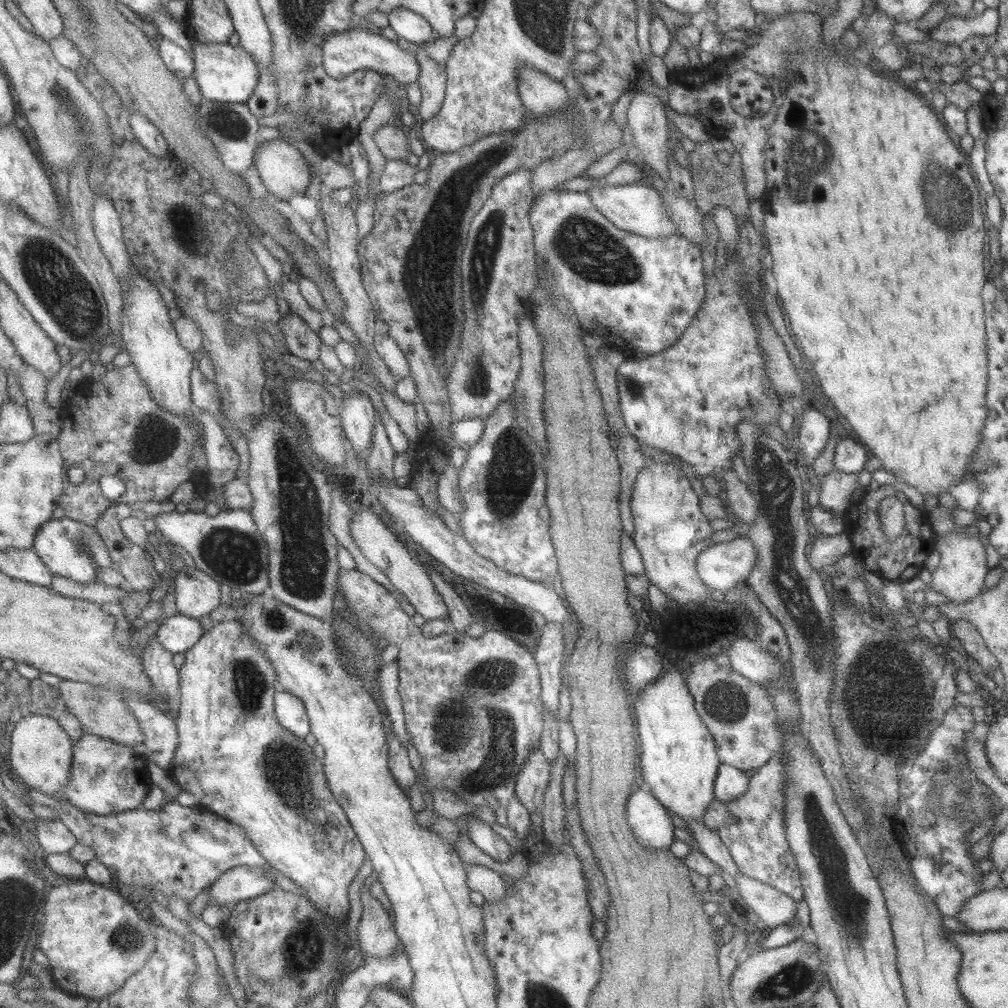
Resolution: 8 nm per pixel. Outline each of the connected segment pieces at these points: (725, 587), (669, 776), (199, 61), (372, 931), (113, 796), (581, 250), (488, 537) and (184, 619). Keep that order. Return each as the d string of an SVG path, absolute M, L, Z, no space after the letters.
M735 537L730 541L711 544L699 553L696 560L696 569L702 583L708 588L710 599L719 594L730 594L738 584L744 582L749 576L756 561L757 549L749 537Z
M664 670L661 676L642 688L635 696L633 712L636 714L636 724L640 734L640 764L644 787L668 812L672 812L682 820L702 822L705 809L714 800L713 782L720 762L716 754L715 742L697 716L693 697L682 681L681 670Z
M191 38L194 51L195 72L193 78L197 80L203 99L217 100L227 103L246 103L253 94L260 77L257 61L240 45L231 44L201 44Z
M371 886L361 888L361 902L363 913L358 927L358 940L365 957L382 960L398 954L403 947L402 940L388 908L375 897Z
M88 734L74 742L71 782L63 788L66 801L72 802L85 812L99 815L111 815L139 808L149 790L148 758L137 754L132 748L120 744L106 736Z
M545 190L535 201L530 220L535 232L536 255L539 257L540 283L550 291L555 304L563 314L569 314L584 330L594 330L607 344L621 336L623 344L639 346L617 346L621 352L645 352L652 355L677 342L679 336L705 296L705 276L702 268L700 248L683 236L669 238L645 238L621 231L590 200L589 193Z
M511 398L496 408L486 422L483 436L469 448L467 464L460 470L460 491L466 502L463 515L458 517L463 535L477 552L517 576L543 582L547 574L559 573L559 561L552 541L550 523L543 522L543 518L539 516L539 510L548 505L546 457L538 442L518 425L516 406Z
M177 612L158 629L157 637L163 646L174 655L191 650L205 634L198 618L191 618Z

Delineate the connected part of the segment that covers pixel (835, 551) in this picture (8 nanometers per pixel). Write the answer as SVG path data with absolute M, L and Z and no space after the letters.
M844 531L835 535L815 533L814 537L806 562L817 572L821 572L821 566L832 565L840 556L852 552L849 535Z

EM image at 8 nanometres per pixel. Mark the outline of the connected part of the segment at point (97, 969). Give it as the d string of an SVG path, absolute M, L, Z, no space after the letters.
M89 880L51 887L45 898L42 918L44 923L38 946L49 957L48 968L53 982L79 997L109 999L114 992L126 985L127 980L145 968L157 948L157 935L151 930L149 922L133 908L127 898L117 892L117 887L106 887Z

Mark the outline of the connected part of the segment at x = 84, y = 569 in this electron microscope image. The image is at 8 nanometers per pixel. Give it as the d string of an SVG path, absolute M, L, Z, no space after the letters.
M68 517L45 522L36 534L34 549L55 576L65 576L81 584L97 583L99 570L112 568L106 542L96 528Z

